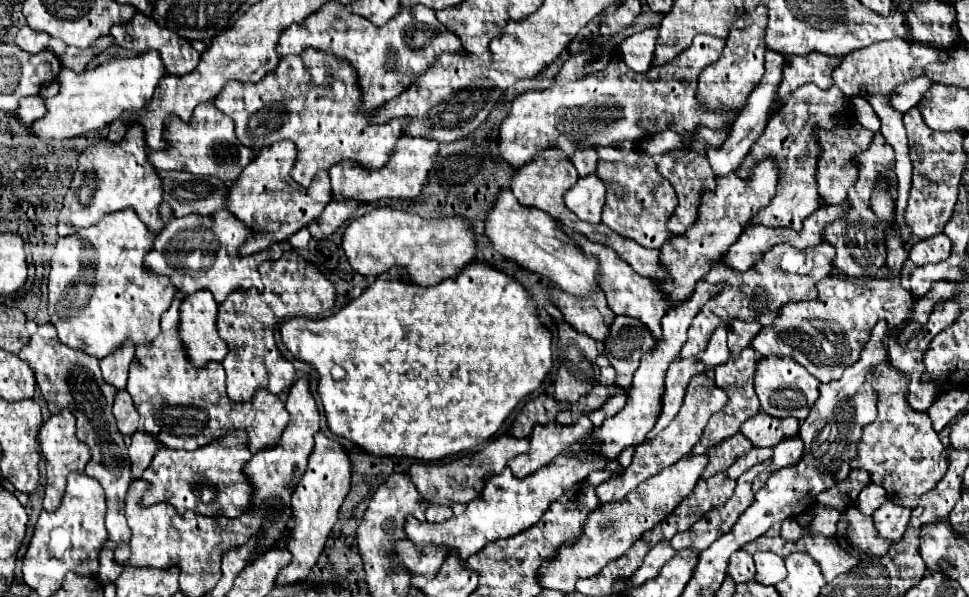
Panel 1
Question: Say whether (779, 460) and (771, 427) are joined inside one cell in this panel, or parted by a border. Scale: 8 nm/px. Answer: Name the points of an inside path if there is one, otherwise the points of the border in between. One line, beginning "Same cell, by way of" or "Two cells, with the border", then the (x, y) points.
Two cells, with the border (773, 448), (774, 445), (778, 445), (778, 443), (782, 442), (784, 439), (799, 436)

